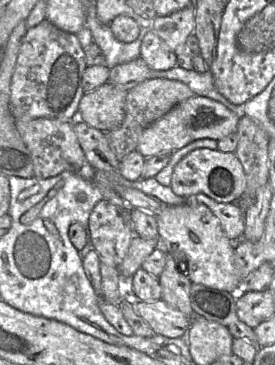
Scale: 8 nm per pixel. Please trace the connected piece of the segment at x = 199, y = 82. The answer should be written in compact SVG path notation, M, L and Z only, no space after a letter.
M175 66L170 70L155 71L152 70L151 78L167 78L177 80L186 84L195 94L195 96L203 96L222 103L228 109L241 116L241 107L229 102L215 87L214 79L209 70L204 73L198 73L193 69L187 70Z

